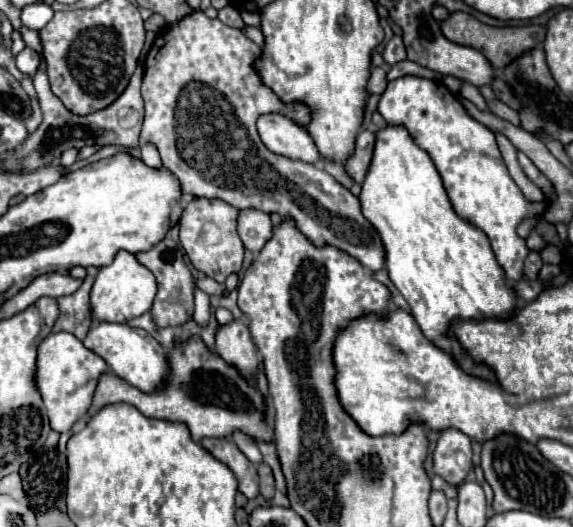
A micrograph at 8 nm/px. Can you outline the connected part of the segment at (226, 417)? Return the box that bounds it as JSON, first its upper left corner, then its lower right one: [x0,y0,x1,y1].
[87,336,273,442]

